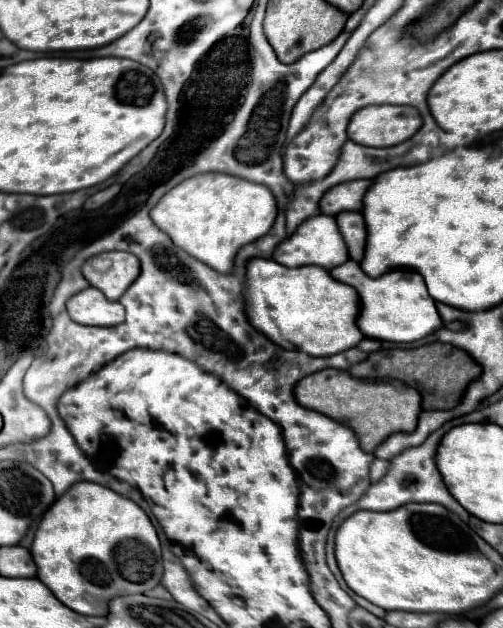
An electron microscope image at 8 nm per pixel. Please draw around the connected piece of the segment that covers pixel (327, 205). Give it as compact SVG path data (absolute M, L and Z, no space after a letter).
M358 179L354 183L340 183L338 187L332 187L322 197L322 203L320 203L322 213L334 217L342 211L362 211L364 195L372 183L374 181L370 179Z

